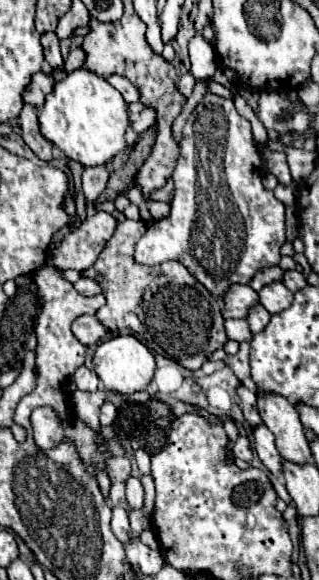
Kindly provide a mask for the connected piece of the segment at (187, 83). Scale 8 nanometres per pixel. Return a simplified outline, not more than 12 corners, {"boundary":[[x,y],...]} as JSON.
{"boundary":[[181,75],[177,87],[185,97],[193,93],[195,77]]}

